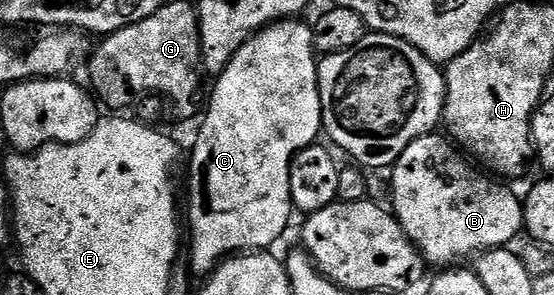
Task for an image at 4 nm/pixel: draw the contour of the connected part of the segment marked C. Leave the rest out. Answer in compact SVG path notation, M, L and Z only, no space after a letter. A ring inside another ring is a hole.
M285 18L283 20L277 20L274 24L269 24L266 28L261 28L259 32L256 33L252 39L247 40L242 47L234 54L234 58L230 58L230 62L226 65L223 70L221 70L220 75L215 77L214 83L216 84L212 88L212 97L208 100L208 113L204 116L204 121L200 124L200 133L196 136L196 145L192 148L192 161L188 164L188 220L186 216L186 228L192 231L192 264L190 263L190 268L193 273L196 272L200 276L207 277L211 272L216 269L217 264L221 260L235 256L237 254L247 254L250 252L259 252L261 250L271 249L272 243L283 234L288 228L288 223L291 222L292 216L294 217L294 209L292 206L292 199L290 198L290 166L292 165L292 160L296 155L303 150L303 148L308 148L311 144L317 143L321 139L322 129L324 127L324 119L322 118L322 98L320 97L320 74L318 71L318 53L316 47L312 44L312 30L311 27L306 23L303 24L303 19L300 18Z

